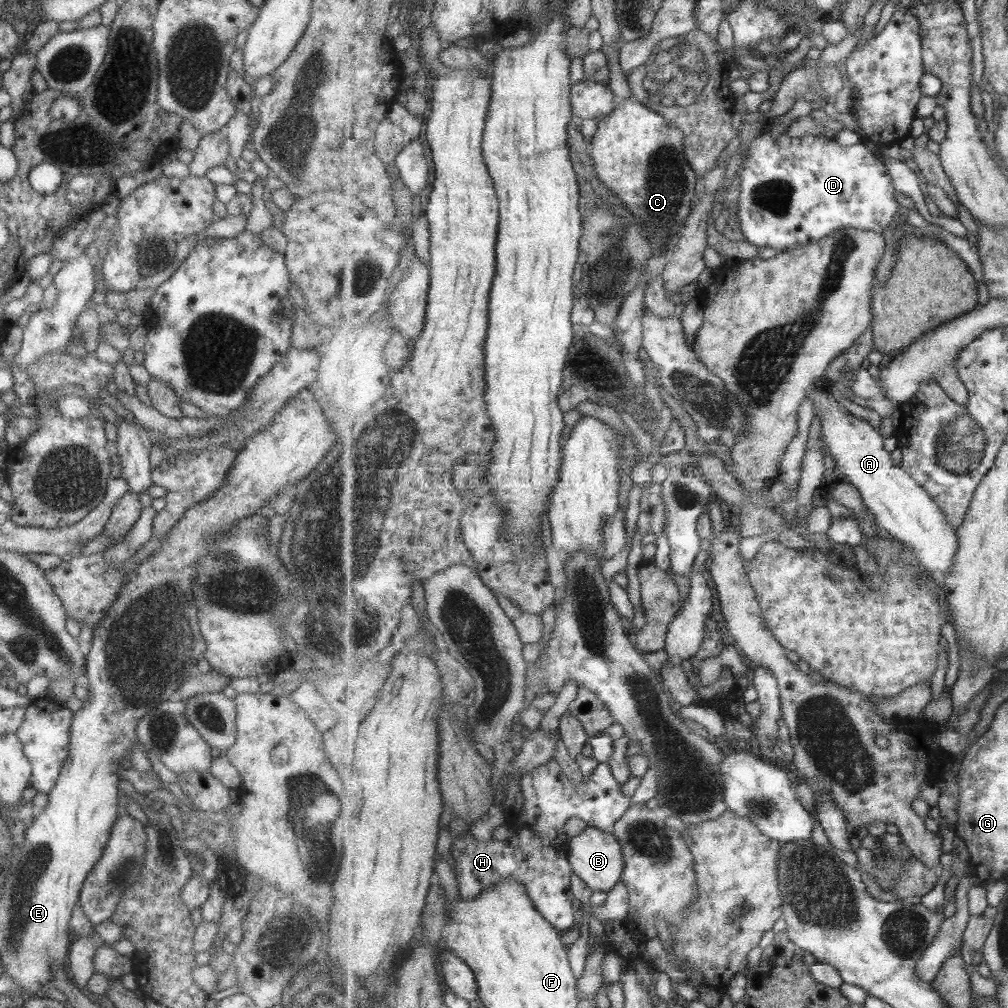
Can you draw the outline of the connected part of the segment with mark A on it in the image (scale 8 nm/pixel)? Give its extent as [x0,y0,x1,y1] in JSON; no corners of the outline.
[809,386,959,578]

